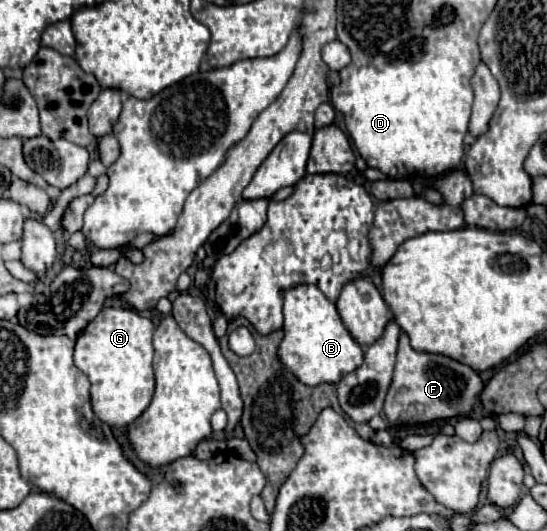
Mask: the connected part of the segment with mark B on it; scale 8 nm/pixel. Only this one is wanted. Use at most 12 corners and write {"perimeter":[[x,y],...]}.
{"perimeter":[[316,287],[284,293],[280,361],[310,387],[364,363]]}

